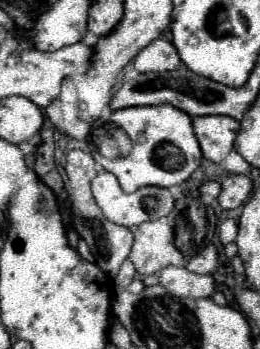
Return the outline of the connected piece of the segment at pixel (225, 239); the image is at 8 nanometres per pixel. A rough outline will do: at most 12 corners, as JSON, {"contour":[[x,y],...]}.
{"contour":[[233,219],[219,226],[221,244],[233,244],[238,226]]}

